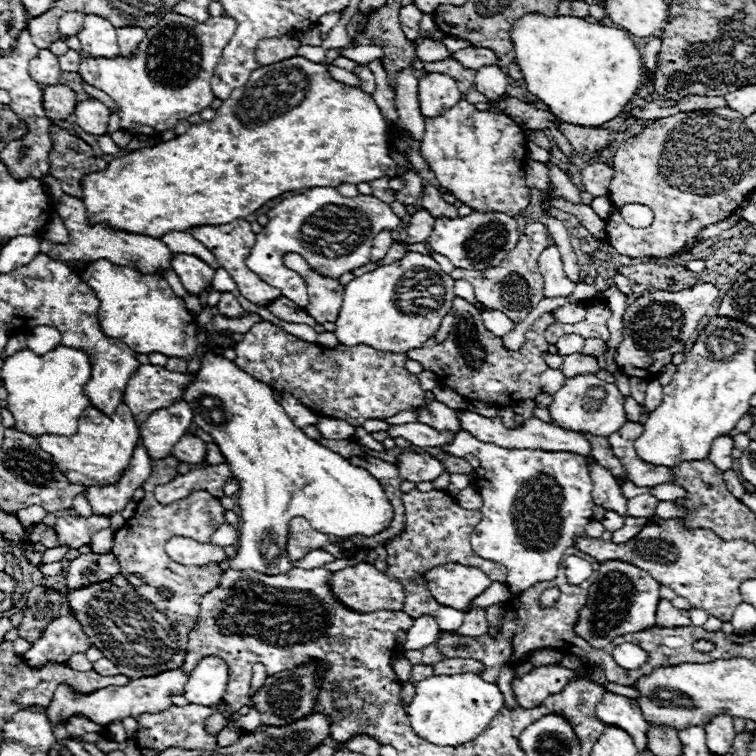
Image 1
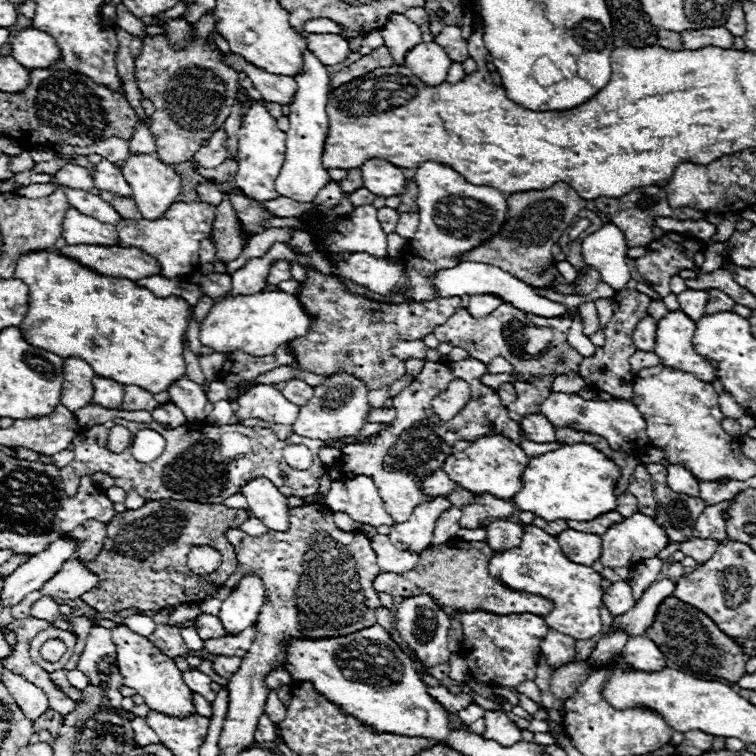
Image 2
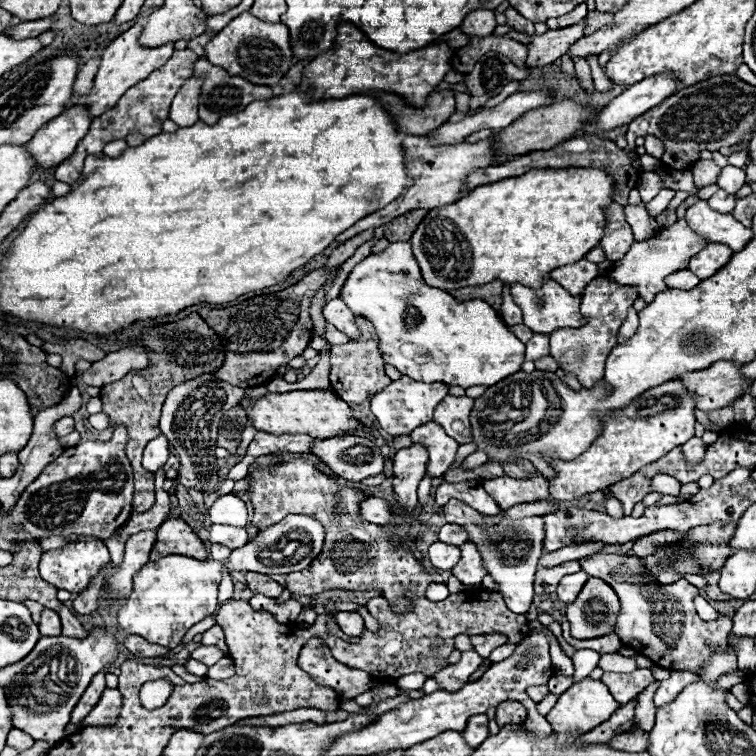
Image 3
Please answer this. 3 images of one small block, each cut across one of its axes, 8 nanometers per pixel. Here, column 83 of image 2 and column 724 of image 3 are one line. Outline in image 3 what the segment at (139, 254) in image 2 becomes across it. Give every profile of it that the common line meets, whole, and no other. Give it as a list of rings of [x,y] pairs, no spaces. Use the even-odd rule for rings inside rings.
[[[708,244],[704,250],[700,250],[696,256],[690,258],[688,270],[694,272],[700,280],[710,278],[716,274],[732,256],[732,248],[726,244]]]

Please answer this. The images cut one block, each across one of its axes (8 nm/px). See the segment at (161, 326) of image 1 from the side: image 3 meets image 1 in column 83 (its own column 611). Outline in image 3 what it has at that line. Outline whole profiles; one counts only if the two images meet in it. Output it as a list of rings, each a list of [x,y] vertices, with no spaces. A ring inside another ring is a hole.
[[[678,220],[676,224],[654,234],[654,238],[648,238],[646,242],[634,242],[630,246],[630,250],[626,252],[626,258],[622,258],[614,264],[614,268],[610,270],[610,278],[618,280],[618,284],[638,286],[640,296],[646,302],[652,302],[658,292],[668,290],[664,284],[664,278],[678,272],[678,270],[684,270],[688,266],[688,260],[694,254],[698,254],[706,244],[708,242],[704,238],[700,238],[696,232],[692,232],[688,228],[686,220]]]

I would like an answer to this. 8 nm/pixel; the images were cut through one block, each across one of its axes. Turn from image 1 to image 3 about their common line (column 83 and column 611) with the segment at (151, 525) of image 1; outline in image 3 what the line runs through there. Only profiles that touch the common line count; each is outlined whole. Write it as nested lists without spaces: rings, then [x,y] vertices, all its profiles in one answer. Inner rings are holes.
[[[588,578],[578,598],[568,604],[566,618],[574,638],[598,638],[614,630],[620,602],[614,590],[600,578]]]

